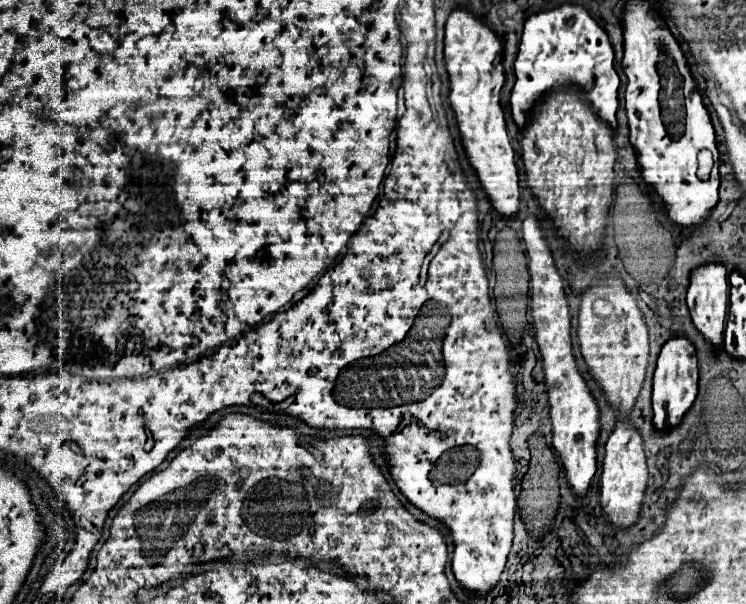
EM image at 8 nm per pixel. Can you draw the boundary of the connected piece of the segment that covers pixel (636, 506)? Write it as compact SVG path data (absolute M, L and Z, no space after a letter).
M618 418L614 432L610 434L606 442L606 456L602 464L602 478L600 478L600 504L604 508L604 516L614 526L630 526L636 522L636 516L642 506L644 490L648 480L648 468L646 468L646 456L644 456L644 442L640 430L626 422L624 418Z

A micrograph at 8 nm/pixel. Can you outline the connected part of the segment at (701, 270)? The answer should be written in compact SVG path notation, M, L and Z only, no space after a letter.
M724 262L700 264L690 272L690 286L688 286L688 294L686 294L690 316L692 316L692 322L696 324L696 328L714 346L722 344L724 322L726 322L726 312L728 312L728 298L730 298L730 284L728 284L728 270L726 270Z

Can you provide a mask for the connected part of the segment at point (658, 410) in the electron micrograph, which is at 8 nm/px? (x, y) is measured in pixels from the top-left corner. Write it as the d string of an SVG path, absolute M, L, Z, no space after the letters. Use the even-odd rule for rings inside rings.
M672 336L662 346L658 356L656 372L654 372L654 394L652 394L652 410L654 424L658 430L672 428L672 424L680 424L684 412L692 406L698 392L698 358L696 348L686 336Z

